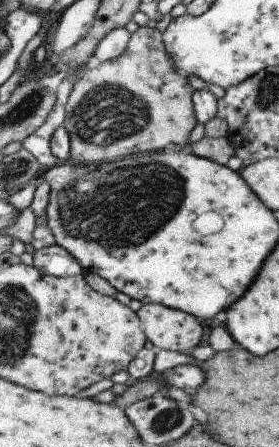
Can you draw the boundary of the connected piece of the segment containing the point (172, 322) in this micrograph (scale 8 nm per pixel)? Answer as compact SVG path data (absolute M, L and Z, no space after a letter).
M143 304L137 311L147 339L158 350L190 354L202 341L204 327L194 314L164 304Z

